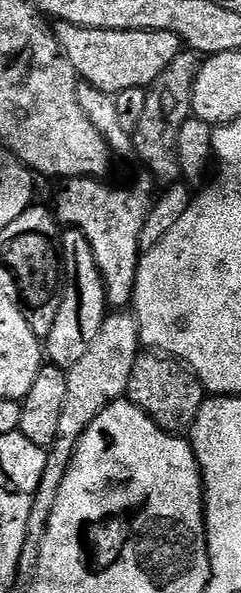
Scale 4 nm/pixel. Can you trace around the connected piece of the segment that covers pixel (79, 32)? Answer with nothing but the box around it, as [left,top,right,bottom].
[54,22,181,96]

